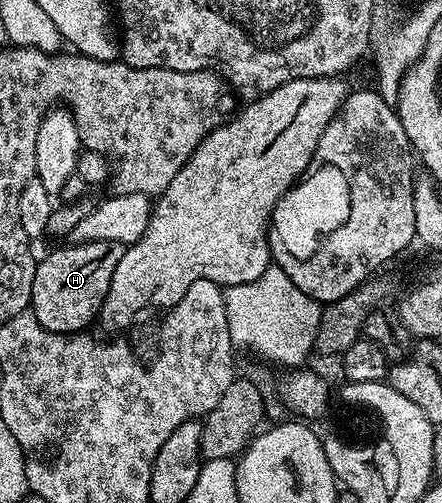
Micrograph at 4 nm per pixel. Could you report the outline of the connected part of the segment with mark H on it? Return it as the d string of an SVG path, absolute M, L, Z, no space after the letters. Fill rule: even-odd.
M99 245L69 247L67 250L55 249L44 261L42 258L38 262L29 306L30 313L35 316L37 323L41 323L41 327L45 327L45 331L68 335L84 332L87 324L98 318L99 308L109 291L109 283L122 253L122 248L116 245L107 248Z

